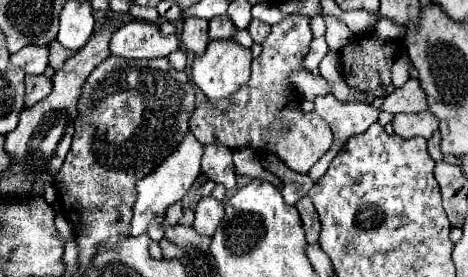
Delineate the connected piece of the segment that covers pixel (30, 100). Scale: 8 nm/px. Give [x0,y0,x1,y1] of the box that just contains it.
[24,75,52,107]

